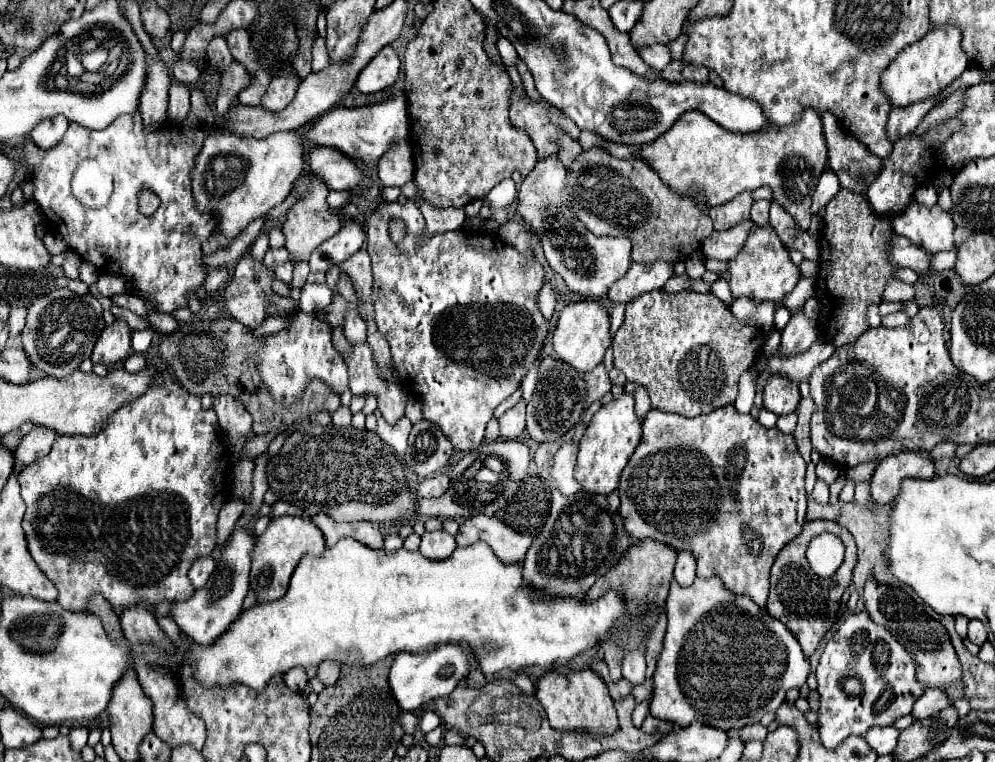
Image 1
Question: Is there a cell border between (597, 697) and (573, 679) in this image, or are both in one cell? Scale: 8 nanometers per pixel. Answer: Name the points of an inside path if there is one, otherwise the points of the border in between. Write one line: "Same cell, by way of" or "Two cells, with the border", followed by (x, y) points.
Same cell, by way of (588, 698)

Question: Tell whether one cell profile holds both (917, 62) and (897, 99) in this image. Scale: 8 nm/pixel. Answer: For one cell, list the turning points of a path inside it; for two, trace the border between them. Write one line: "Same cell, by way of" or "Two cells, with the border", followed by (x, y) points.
Same cell, by way of (912, 76)

